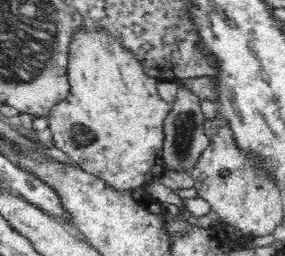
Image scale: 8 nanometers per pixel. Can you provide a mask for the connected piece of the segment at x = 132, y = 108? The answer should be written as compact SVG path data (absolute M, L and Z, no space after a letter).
M86 21L84 26L71 35L67 74L70 89L65 100L50 109L47 123L55 147L67 153L73 163L84 171L98 176L100 180L122 192L142 187L163 174L163 123L170 113L171 104L158 94L156 87L159 80L147 75L134 53L126 50L108 30L96 28L94 24Z

